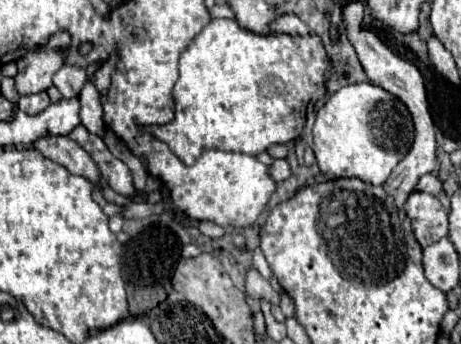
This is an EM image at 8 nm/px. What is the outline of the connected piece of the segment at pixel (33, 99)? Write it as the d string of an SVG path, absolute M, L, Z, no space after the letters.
M39 92L39 94L27 94L19 98L19 110L27 112L27 114L39 114L43 112L47 106L51 104L47 92Z

